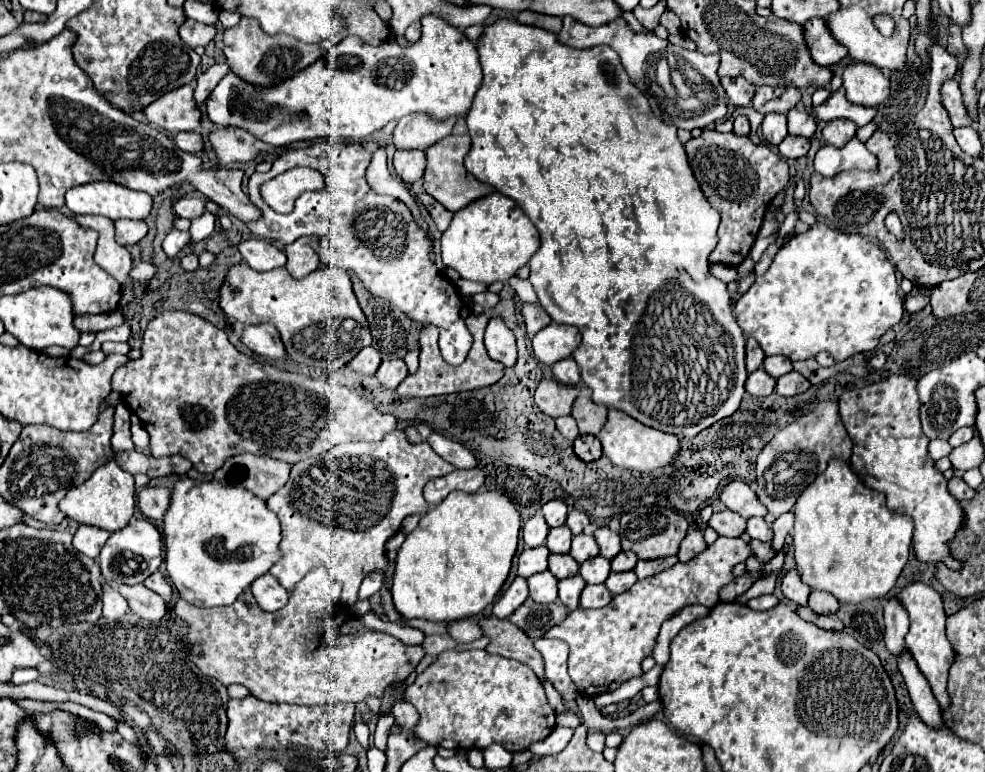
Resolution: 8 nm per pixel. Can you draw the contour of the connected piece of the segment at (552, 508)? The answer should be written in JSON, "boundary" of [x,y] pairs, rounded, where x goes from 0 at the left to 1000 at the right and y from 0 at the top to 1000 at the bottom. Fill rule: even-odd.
{"boundary":[[[558,648],[550,655],[550,666],[558,684],[571,681],[575,676],[575,653],[571,648]]]}

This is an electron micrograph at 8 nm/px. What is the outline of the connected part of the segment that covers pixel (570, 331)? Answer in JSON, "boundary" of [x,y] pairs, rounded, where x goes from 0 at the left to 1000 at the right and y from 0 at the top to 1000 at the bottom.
{"boundary":[[[562,417],[540,438],[542,461],[556,474],[560,474],[566,466],[579,464],[589,446],[591,446],[591,433],[585,427],[585,422],[562,420]]]}

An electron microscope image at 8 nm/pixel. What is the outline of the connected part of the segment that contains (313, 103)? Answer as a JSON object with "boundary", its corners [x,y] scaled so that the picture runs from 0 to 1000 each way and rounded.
{"boundary":[[[437,21],[437,23],[428,23],[428,47],[424,54],[416,57],[416,60],[376,60],[372,54],[368,54],[365,49],[361,47],[353,47],[349,49],[343,60],[337,60],[325,78],[321,78],[317,85],[309,88],[305,96],[301,96],[301,101],[294,101],[292,106],[286,106],[284,111],[278,111],[276,117],[262,117],[262,114],[256,114],[256,111],[250,111],[248,104],[240,101],[236,93],[231,93],[223,109],[217,114],[217,119],[211,124],[209,130],[209,142],[211,142],[211,153],[217,158],[217,161],[223,161],[223,163],[244,163],[244,166],[250,166],[252,171],[260,174],[264,181],[272,184],[272,187],[280,187],[280,189],[292,189],[296,184],[305,184],[305,181],[319,181],[319,179],[337,179],[337,181],[370,181],[374,179],[376,174],[380,174],[382,168],[390,166],[394,158],[398,155],[406,155],[410,150],[416,150],[416,148],[432,148],[435,153],[439,155],[453,155],[457,150],[461,153],[473,153],[477,140],[479,140],[479,132],[481,132],[481,124],[485,119],[489,109],[489,85],[487,85],[487,75],[485,75],[485,67],[483,67],[483,60],[479,54],[475,54],[475,49],[465,41],[463,36],[455,34],[451,26],[443,23],[443,21]]]}

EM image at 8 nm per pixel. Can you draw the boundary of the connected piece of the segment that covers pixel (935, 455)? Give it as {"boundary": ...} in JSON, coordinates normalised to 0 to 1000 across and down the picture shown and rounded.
{"boundary":[[[945,570],[942,576],[942,589],[948,596],[961,592],[966,583],[968,579],[965,579],[961,570]]]}

